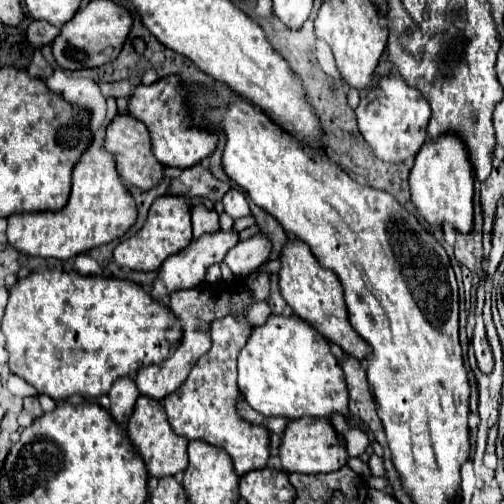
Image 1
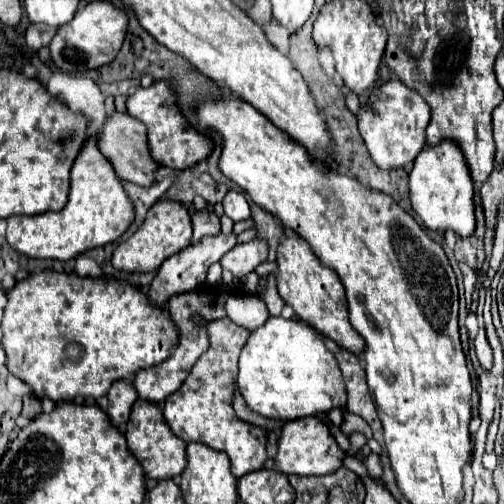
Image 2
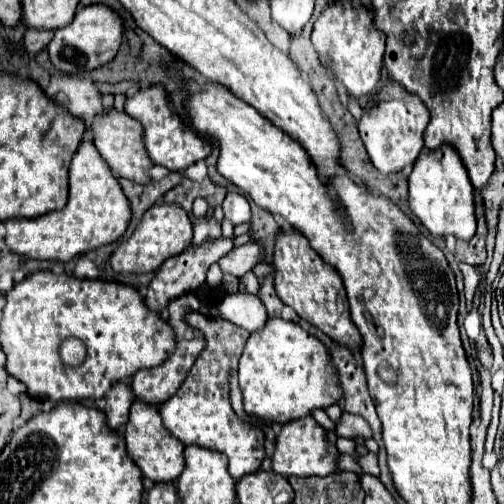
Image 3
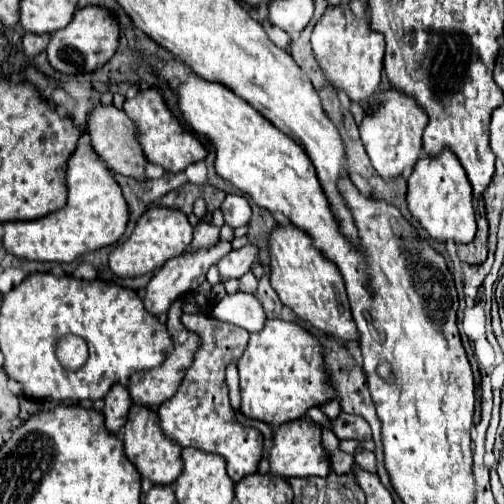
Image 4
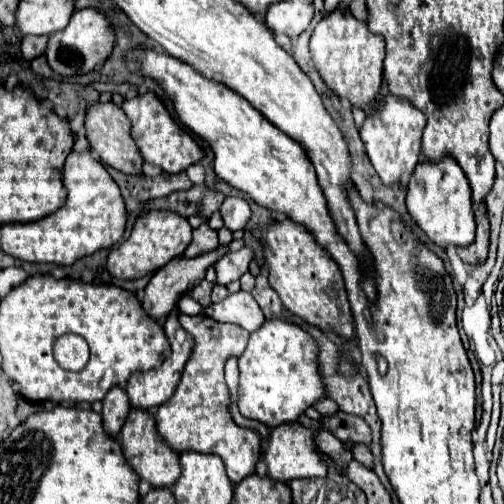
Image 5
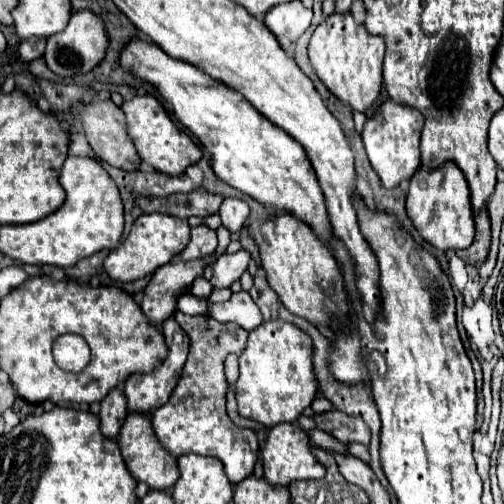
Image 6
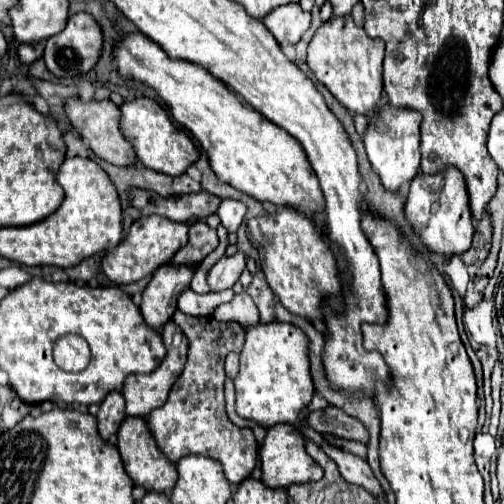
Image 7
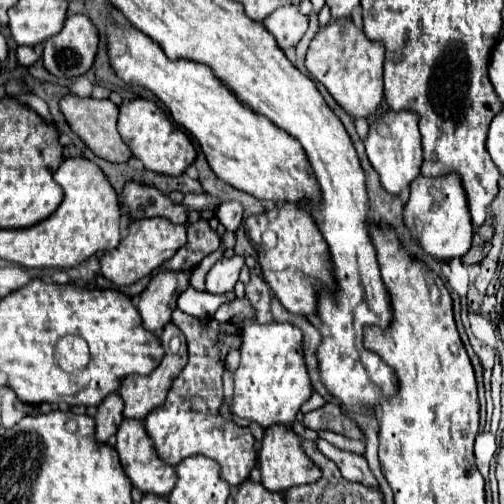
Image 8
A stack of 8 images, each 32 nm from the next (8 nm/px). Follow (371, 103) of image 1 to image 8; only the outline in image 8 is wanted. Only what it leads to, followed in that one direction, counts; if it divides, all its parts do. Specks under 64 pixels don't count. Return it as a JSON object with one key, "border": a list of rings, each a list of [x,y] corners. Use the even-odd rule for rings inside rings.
{"border":[[[388,110],[384,116],[380,116],[370,124],[370,134],[364,144],[370,164],[378,172],[384,190],[390,192],[392,196],[398,196],[420,174],[424,154],[422,154],[422,142],[418,132],[418,116],[414,112]]]}

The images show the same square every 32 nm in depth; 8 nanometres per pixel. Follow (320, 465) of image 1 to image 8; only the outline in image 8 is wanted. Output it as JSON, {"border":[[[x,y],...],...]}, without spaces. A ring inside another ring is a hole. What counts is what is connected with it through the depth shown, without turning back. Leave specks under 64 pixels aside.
{"border":[[[270,426],[264,430],[262,448],[258,454],[258,466],[262,472],[262,486],[270,492],[286,492],[288,488],[310,484],[320,478],[320,470],[300,448],[300,436],[296,436],[288,426]]]}

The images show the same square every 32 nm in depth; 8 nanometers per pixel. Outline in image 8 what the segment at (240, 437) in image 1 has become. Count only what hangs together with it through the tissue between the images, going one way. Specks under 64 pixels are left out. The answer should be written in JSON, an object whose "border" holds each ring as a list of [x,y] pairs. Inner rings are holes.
{"border":[[[182,310],[172,312],[172,324],[176,324],[188,342],[188,364],[174,380],[168,398],[162,406],[154,408],[146,420],[146,432],[154,442],[154,448],[162,462],[176,466],[188,456],[208,456],[220,464],[220,478],[230,486],[240,486],[248,480],[250,470],[256,466],[254,438],[248,428],[236,426],[218,414],[218,398],[222,398],[222,372],[224,358],[230,348],[240,348],[242,330],[234,322],[216,322],[214,318],[194,318]]]}

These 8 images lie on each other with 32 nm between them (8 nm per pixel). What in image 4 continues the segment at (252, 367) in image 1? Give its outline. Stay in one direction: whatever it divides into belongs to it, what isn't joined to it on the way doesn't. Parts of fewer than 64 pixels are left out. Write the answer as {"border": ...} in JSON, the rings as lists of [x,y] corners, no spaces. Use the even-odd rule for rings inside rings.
{"border":[[[266,320],[264,328],[260,332],[250,334],[248,346],[238,360],[238,370],[240,370],[240,412],[246,418],[256,418],[260,422],[266,422],[270,426],[280,426],[284,422],[298,420],[306,414],[308,408],[320,406],[328,400],[334,398],[330,382],[326,380],[324,366],[322,366],[322,348],[320,342],[302,326],[294,322],[284,322],[284,320]]]}

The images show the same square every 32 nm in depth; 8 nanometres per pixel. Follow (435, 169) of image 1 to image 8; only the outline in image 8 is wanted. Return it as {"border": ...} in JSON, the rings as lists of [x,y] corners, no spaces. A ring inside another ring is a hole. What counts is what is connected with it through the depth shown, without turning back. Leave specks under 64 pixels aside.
{"border":[[[456,174],[442,178],[418,176],[410,184],[410,200],[404,206],[404,224],[418,246],[432,258],[442,262],[462,258],[470,250],[474,228],[472,220],[468,220],[468,204],[464,200],[464,190],[460,188],[460,178]]]}

